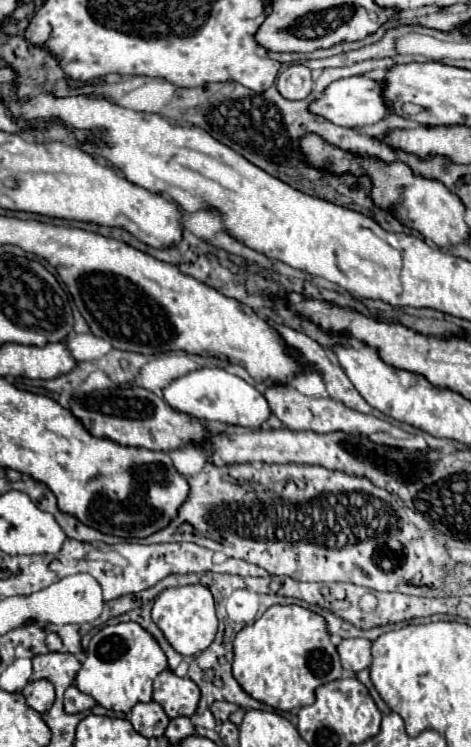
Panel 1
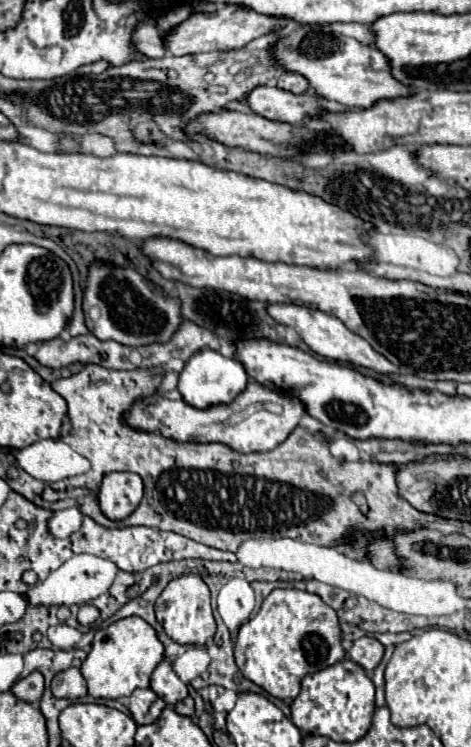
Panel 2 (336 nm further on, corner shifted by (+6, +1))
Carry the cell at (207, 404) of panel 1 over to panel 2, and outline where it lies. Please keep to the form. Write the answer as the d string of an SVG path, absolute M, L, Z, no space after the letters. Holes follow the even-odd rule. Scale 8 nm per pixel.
M202 350L194 354L180 372L178 392L182 394L186 404L194 408L210 408L212 404L230 404L240 392L244 392L246 386L248 374L236 358L224 358L214 350Z

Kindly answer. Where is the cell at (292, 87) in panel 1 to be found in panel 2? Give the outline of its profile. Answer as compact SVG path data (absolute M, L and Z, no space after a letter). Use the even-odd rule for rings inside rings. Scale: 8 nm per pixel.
M282 72L278 76L278 86L294 94L304 94L308 90L308 80L296 72Z

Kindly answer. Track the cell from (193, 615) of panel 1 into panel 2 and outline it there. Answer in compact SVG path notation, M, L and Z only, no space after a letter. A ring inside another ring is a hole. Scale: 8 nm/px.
M184 574L164 588L164 592L158 596L156 604L156 618L164 626L166 634L178 642L178 644L190 644L190 646L204 646L206 640L210 640L216 632L216 622L210 608L210 590L206 582L196 574Z

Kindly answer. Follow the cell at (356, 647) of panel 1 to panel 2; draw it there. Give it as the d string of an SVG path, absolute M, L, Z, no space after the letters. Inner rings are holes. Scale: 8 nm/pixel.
M358 638L354 640L352 648L348 650L348 658L356 664L360 664L366 672L372 672L384 656L384 646L376 638Z

